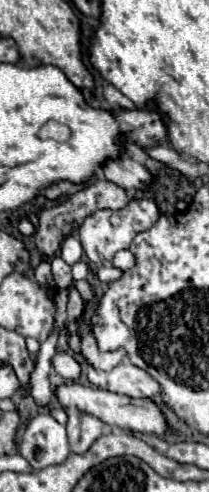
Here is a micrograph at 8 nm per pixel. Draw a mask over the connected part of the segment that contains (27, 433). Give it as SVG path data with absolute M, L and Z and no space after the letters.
M38 414L26 426L18 444L18 454L24 456L34 470L62 464L70 454L66 428L50 414Z

